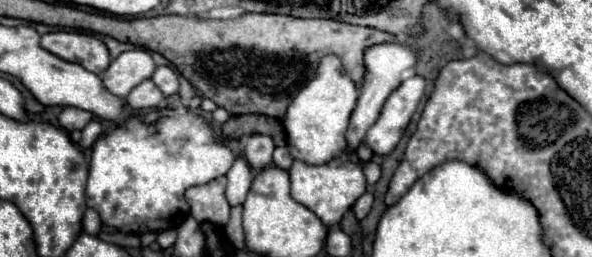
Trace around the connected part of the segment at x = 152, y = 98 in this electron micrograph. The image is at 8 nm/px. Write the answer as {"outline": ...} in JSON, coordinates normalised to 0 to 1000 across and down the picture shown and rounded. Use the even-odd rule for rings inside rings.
{"outline":[[[255,307],[235,323],[218,370],[215,370],[215,409],[228,432],[242,432],[242,424],[255,424],[255,416],[269,416],[272,393],[279,385],[279,370],[265,346],[265,331],[258,331]]]}

